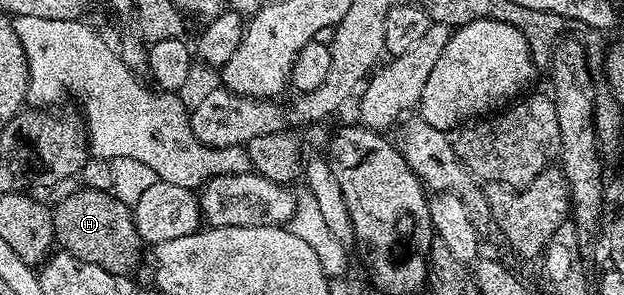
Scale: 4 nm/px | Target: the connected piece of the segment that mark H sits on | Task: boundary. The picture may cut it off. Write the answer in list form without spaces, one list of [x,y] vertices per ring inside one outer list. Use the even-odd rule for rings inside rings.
[[[78,187],[75,193],[62,197],[52,209],[54,215],[54,240],[65,252],[84,259],[84,263],[96,263],[104,271],[115,275],[130,273],[142,257],[144,242],[137,233],[131,206],[105,189]]]

